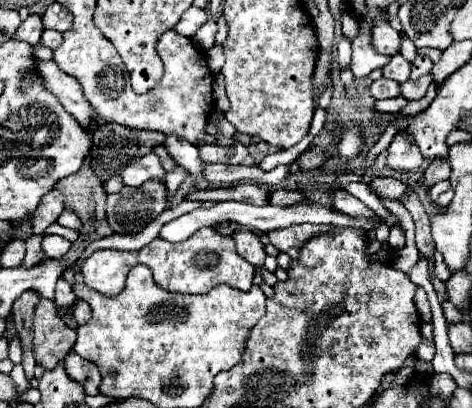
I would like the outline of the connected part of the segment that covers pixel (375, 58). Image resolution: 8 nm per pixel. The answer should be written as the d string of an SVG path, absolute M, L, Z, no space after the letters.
M359 21L359 33L353 39L353 57L351 57L351 69L355 71L355 77L367 77L373 69L385 67L385 63L391 57L379 55L371 45L371 23Z

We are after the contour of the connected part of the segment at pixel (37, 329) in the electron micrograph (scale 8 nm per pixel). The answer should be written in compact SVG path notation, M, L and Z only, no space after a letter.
M41 299L35 307L33 319L33 353L37 365L43 369L55 369L65 361L69 351L73 351L77 331L67 327L59 315L53 301Z

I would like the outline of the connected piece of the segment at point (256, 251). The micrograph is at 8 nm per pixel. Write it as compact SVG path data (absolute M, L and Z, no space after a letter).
M237 231L233 235L235 243L237 243L237 253L251 263L253 267L265 267L265 245L259 241L259 237L253 231Z

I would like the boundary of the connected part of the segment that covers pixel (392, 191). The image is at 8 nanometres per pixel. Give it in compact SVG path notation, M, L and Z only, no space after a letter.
M375 177L371 181L371 187L375 187L379 197L389 197L395 201L399 201L409 191L409 185L405 185L399 179L393 179L393 177Z

